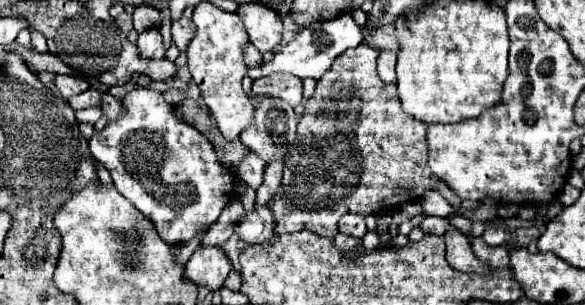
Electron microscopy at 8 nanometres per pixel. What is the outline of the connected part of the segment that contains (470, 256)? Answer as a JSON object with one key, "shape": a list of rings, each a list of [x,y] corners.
{"shape":[[[449,225],[445,233],[445,243],[447,243],[447,263],[453,269],[467,273],[491,273],[491,265],[475,257],[469,239],[457,227]]]}

